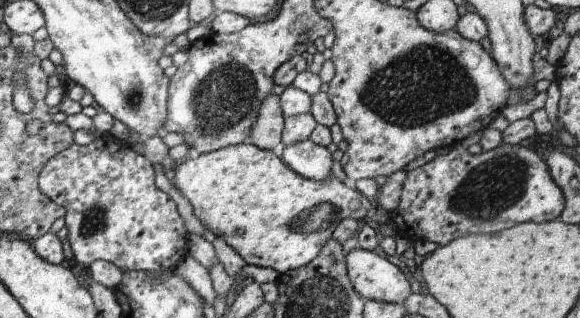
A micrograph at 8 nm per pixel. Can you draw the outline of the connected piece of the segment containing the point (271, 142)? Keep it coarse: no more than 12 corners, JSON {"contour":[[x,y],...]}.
{"contour":[[280,95],[261,104],[249,143],[280,150],[284,116]]}

